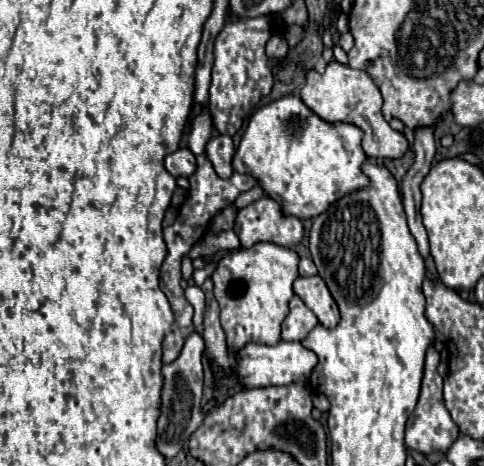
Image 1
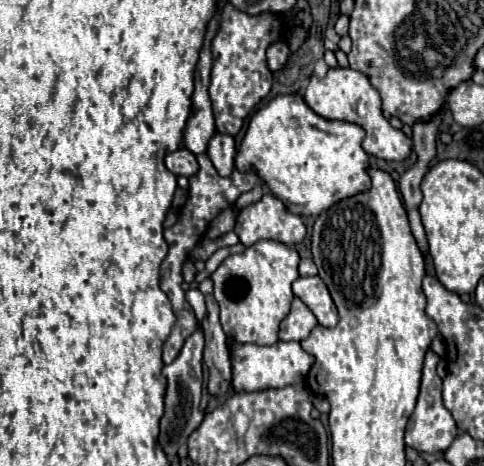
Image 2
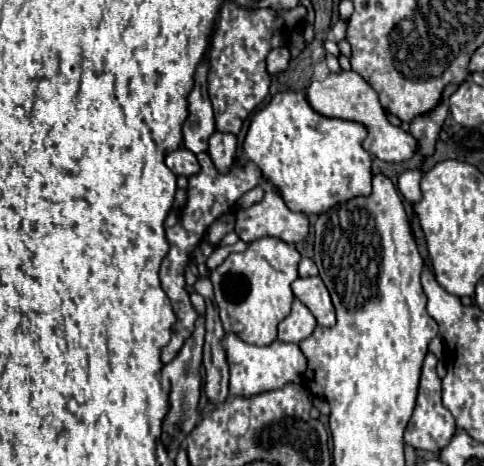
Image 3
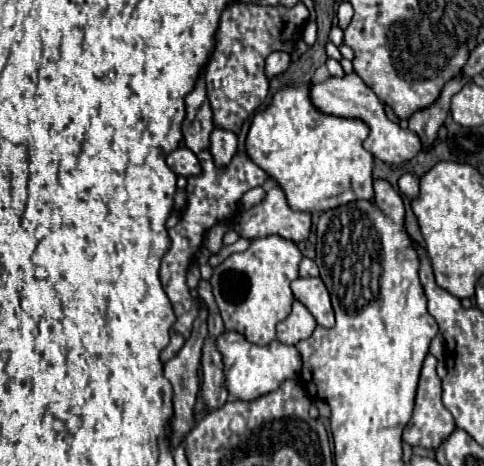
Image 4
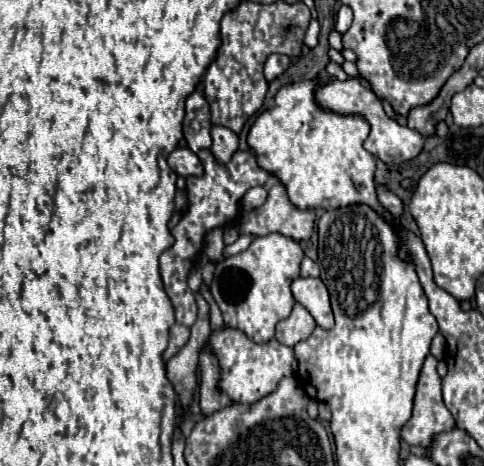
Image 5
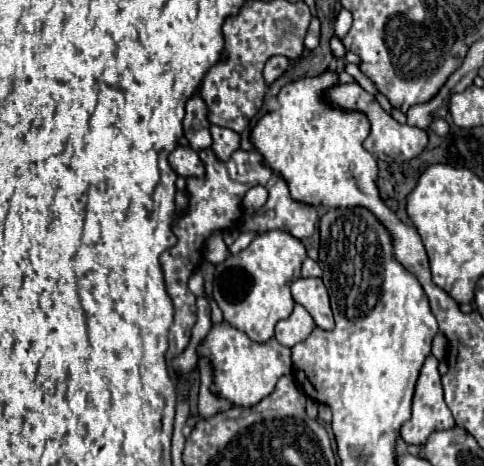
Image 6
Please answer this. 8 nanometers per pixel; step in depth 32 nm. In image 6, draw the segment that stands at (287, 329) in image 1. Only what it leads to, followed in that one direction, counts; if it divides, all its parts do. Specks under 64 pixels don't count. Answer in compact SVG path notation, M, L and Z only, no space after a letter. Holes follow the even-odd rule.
M296 304L292 314L286 320L280 320L276 324L276 340L288 348L292 348L294 344L306 340L310 336L310 332L314 330L314 320L312 316L306 312L304 306Z

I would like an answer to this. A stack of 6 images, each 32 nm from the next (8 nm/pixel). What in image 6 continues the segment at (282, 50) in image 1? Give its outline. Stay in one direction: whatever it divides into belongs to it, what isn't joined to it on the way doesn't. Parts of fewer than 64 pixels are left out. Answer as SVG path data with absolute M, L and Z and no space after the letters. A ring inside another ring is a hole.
M272 56L266 66L264 66L264 80L266 84L272 84L282 72L288 68L288 58L286 56Z

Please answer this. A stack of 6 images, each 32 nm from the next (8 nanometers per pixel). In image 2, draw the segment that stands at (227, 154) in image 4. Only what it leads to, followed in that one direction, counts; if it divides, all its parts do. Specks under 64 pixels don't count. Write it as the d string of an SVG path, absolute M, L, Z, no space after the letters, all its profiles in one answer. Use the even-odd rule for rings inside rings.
M228 134L212 136L212 140L208 142L206 154L212 160L216 172L220 172L220 176L230 176L232 174L234 156L236 156L236 144L234 144L232 136L228 136Z

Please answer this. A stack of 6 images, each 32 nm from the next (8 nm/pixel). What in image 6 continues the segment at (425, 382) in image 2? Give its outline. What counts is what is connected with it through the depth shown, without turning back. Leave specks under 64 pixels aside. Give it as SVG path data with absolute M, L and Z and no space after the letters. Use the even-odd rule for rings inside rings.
M428 356L416 384L412 418L400 428L400 436L406 444L424 446L424 440L428 440L432 432L448 428L454 428L454 418L442 396L438 360Z

